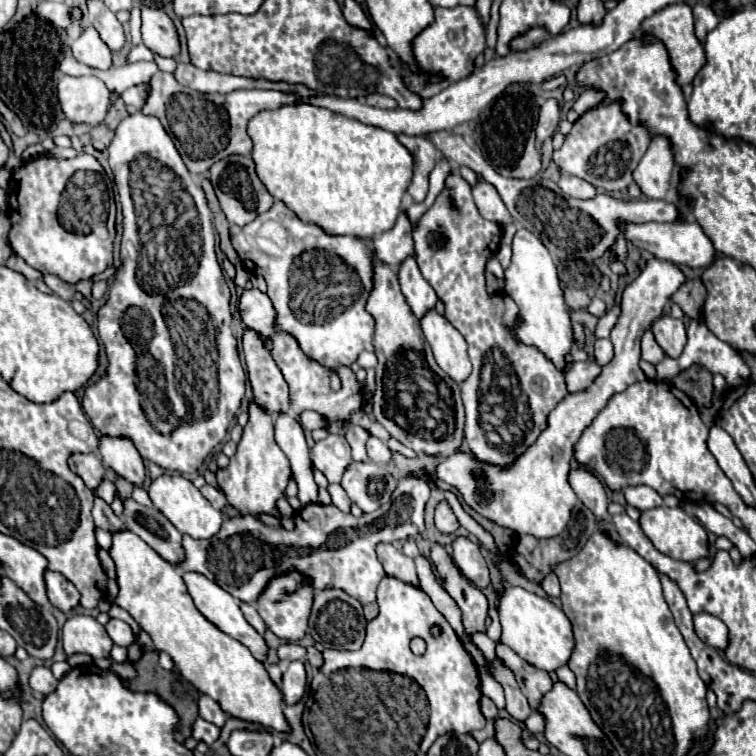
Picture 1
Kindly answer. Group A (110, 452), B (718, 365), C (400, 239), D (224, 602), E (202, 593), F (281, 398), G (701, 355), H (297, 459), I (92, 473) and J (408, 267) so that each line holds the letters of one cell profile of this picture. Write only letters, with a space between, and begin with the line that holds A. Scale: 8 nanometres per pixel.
A
B G
C
D E
F
H
I
J

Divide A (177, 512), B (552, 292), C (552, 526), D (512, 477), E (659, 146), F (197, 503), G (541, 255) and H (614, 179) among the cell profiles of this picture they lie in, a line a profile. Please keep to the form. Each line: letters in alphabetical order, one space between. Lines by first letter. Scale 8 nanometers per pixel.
A F
B G
C D
E
H

